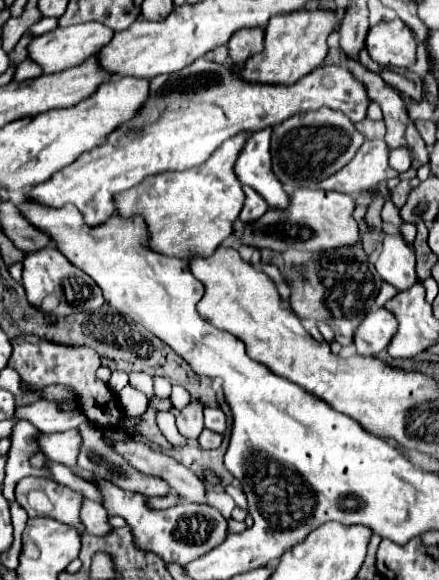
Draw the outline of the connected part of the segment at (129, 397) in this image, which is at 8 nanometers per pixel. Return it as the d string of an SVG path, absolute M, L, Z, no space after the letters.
M125 386L119 396L117 396L117 402L119 402L119 408L123 414L127 416L141 416L143 412L147 412L147 406L149 406L149 400L143 392L131 388L131 386Z

